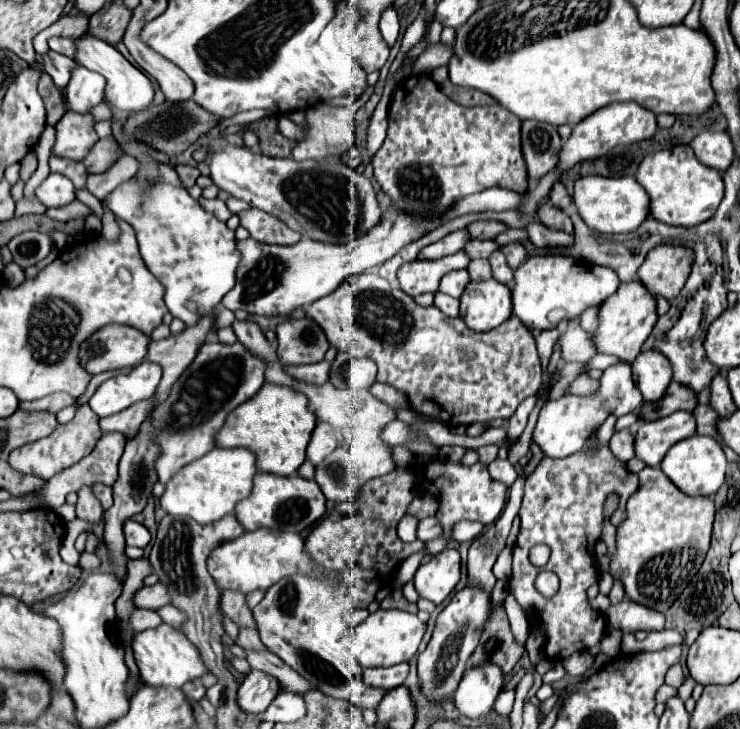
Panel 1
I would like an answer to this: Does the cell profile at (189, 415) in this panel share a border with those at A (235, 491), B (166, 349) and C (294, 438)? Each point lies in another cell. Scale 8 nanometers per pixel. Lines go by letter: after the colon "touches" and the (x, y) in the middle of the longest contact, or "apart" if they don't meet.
A: touches (187, 464)
B: touches (183, 372)
C: touches (235, 408)

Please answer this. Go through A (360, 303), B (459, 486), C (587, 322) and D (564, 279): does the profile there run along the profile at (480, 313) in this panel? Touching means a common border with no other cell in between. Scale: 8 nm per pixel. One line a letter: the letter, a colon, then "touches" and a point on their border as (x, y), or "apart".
A: touches (485, 330)
B: apart
C: apart
D: touches (511, 300)

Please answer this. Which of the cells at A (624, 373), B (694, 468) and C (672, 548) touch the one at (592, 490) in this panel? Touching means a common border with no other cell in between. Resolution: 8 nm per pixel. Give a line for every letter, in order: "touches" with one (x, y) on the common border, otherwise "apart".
A: touches (573, 452)
B: apart
C: touches (628, 499)

